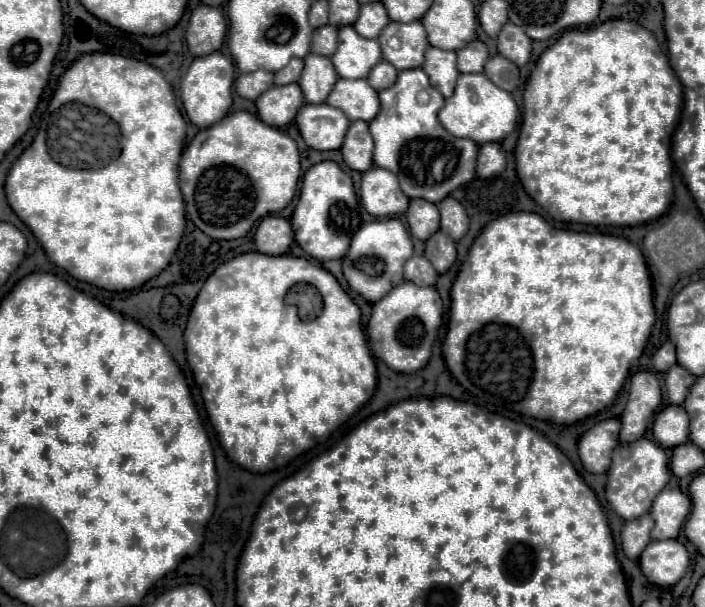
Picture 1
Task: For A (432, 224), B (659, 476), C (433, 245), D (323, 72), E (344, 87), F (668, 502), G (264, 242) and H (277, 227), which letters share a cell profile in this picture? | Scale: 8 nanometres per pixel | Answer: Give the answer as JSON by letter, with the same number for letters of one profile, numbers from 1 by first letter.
{"A":1,"B":2,"C":3,"D":4,"E":5,"F":6,"G":7,"H":7}

